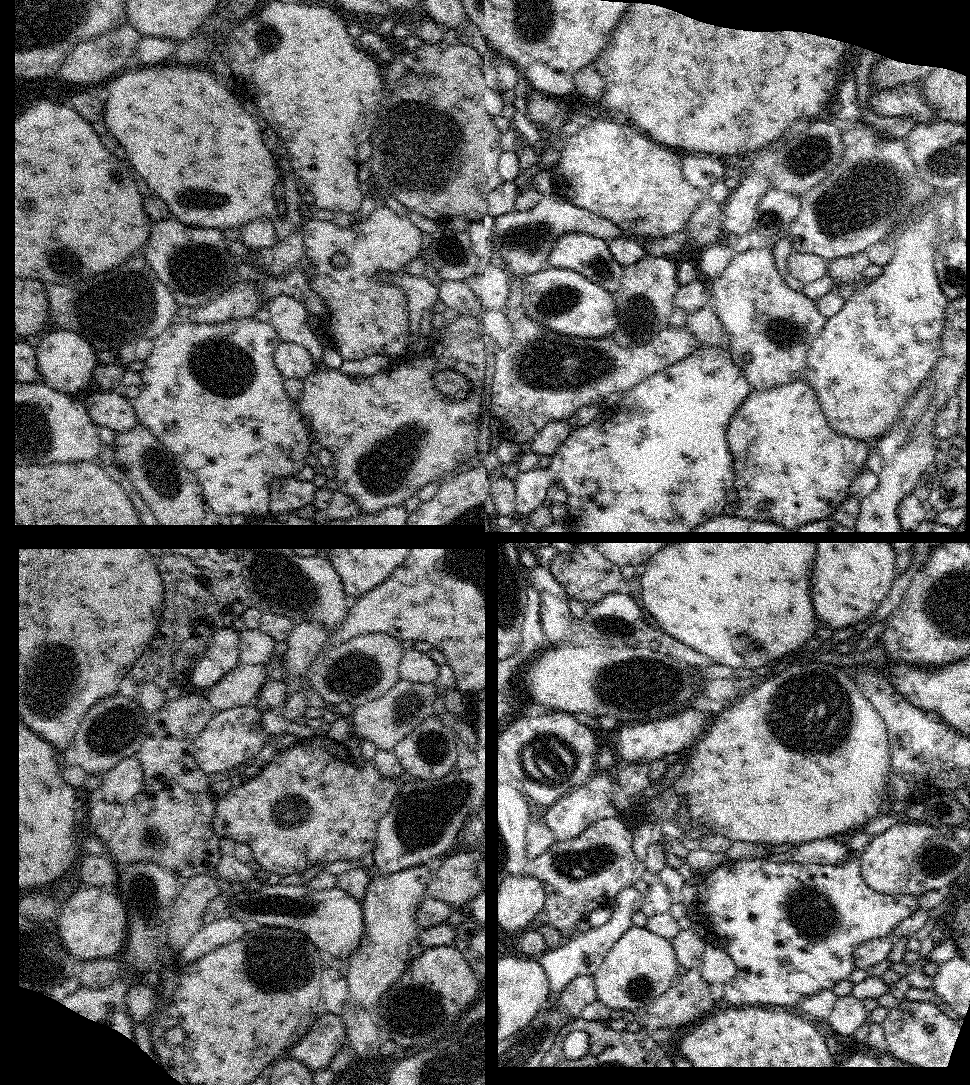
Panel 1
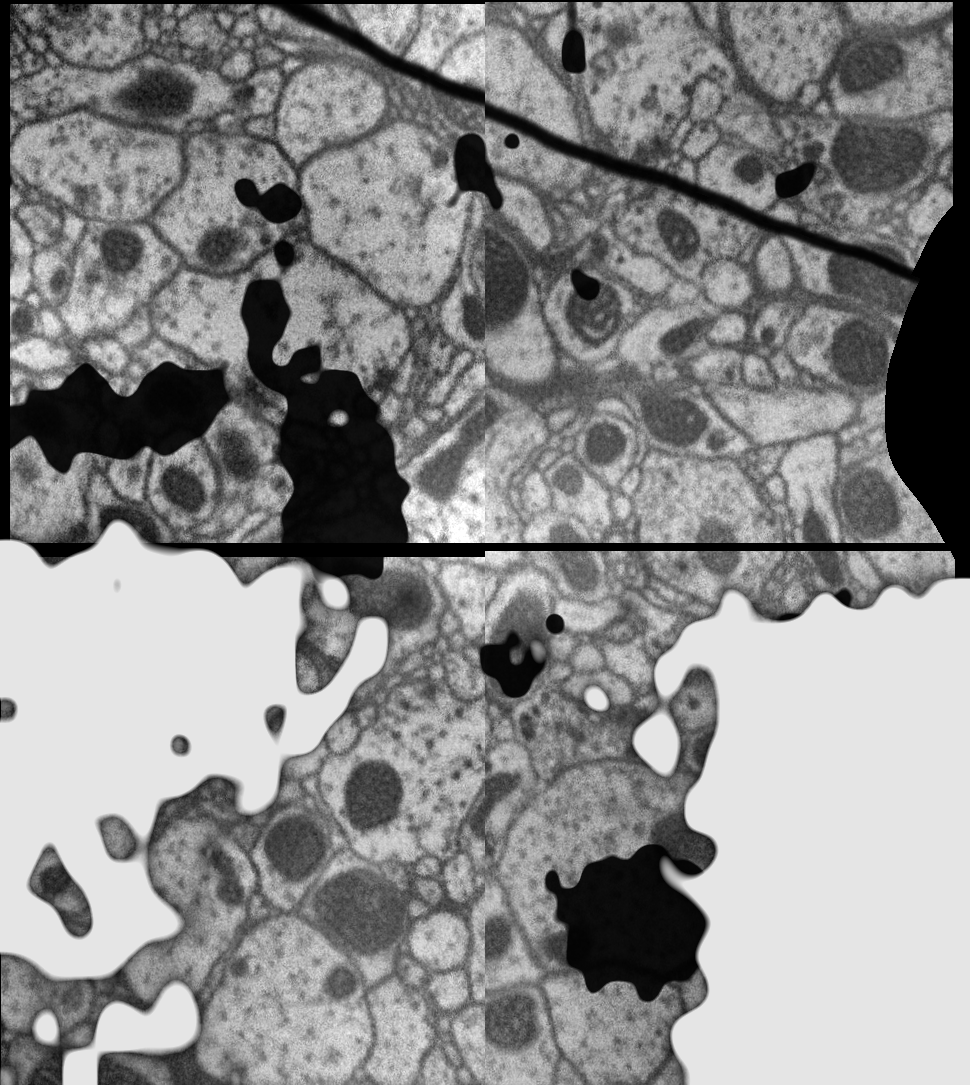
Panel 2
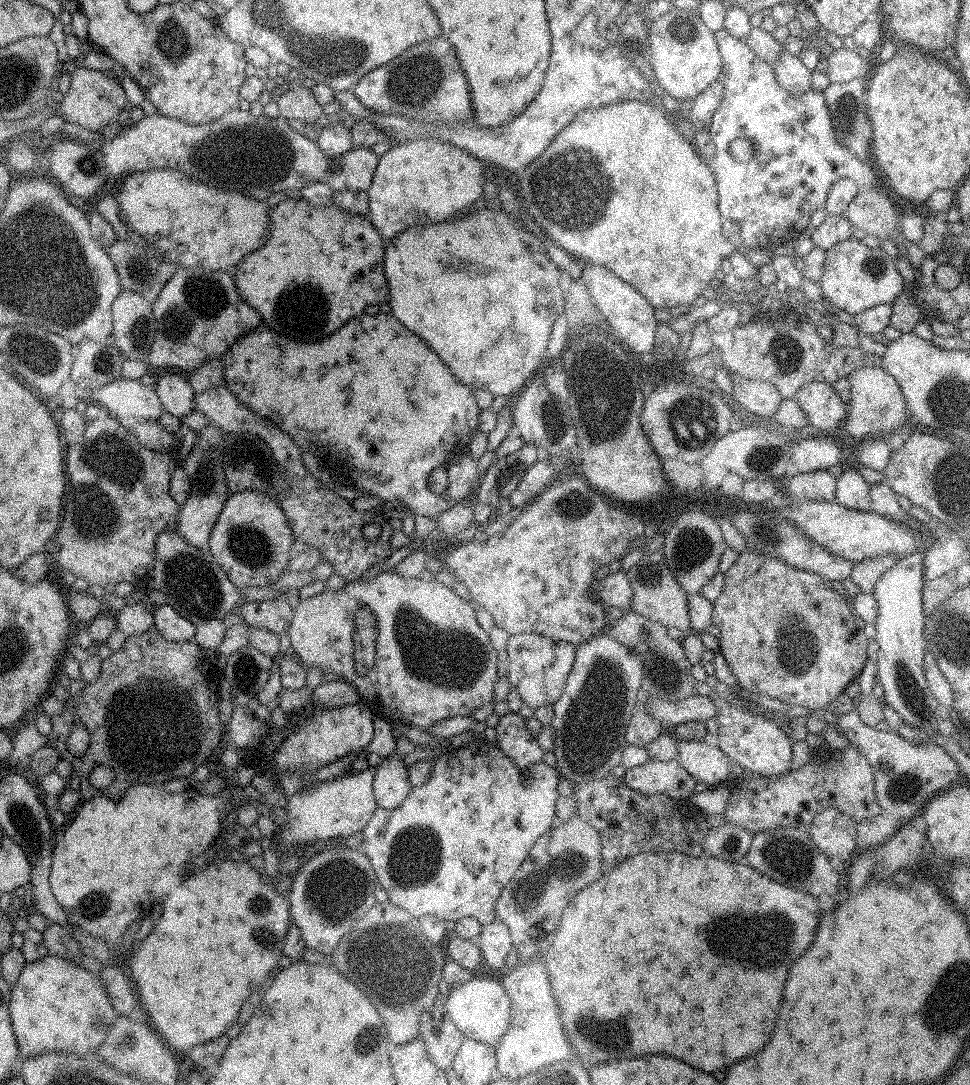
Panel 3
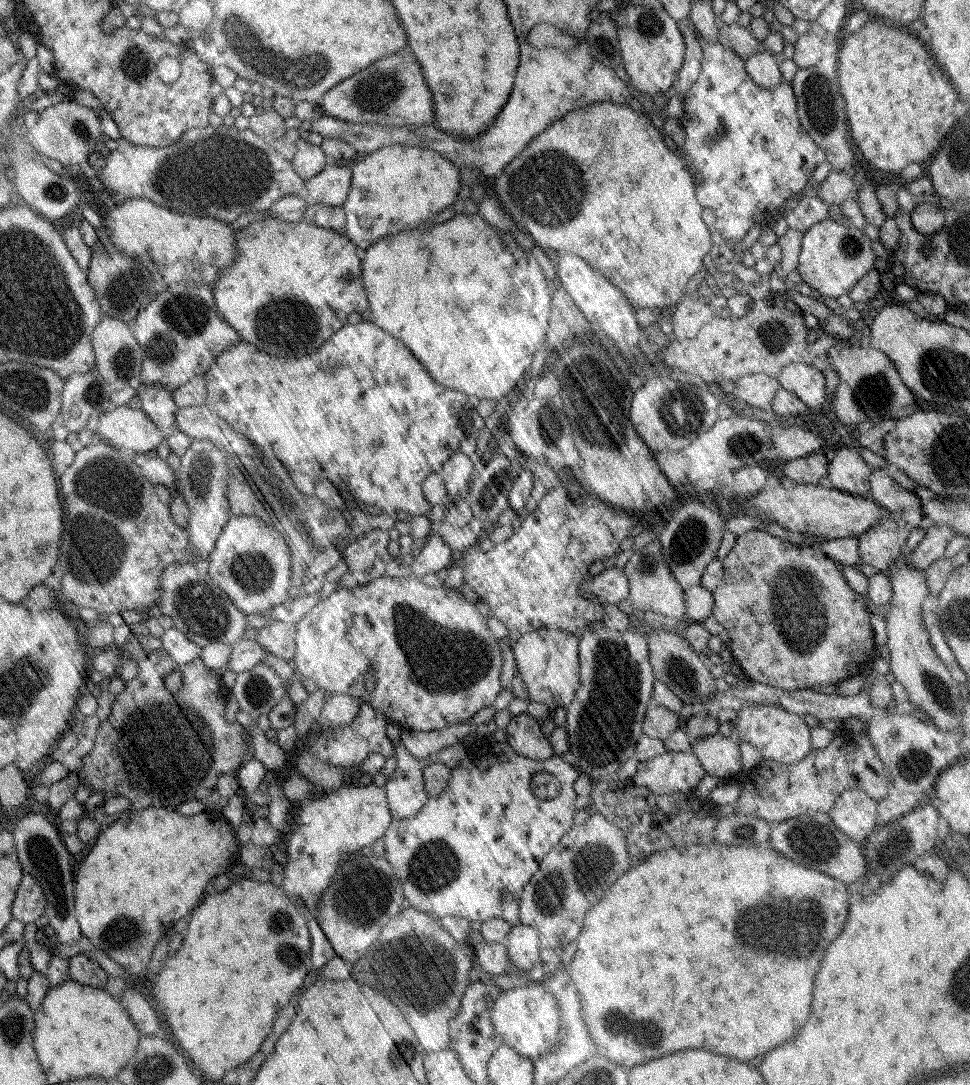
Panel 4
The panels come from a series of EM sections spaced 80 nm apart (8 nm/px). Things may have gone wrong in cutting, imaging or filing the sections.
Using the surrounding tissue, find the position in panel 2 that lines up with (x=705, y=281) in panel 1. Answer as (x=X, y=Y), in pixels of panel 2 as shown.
(x=103, y=354)

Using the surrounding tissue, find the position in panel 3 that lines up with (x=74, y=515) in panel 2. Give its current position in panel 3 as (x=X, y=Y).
(x=136, y=556)

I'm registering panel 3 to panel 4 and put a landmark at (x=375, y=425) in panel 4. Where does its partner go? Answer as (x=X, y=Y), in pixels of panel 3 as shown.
(x=384, y=415)

